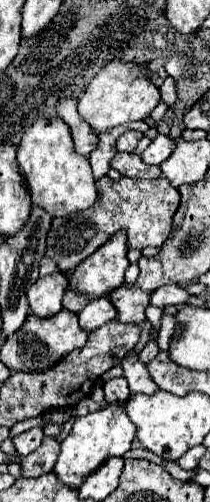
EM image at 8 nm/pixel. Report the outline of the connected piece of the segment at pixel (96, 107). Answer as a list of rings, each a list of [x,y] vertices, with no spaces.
[[[114,60],[88,84],[84,96],[78,100],[80,116],[92,126],[94,134],[104,134],[108,128],[122,126],[134,120],[144,120],[160,102],[158,88],[142,76],[142,66]]]

